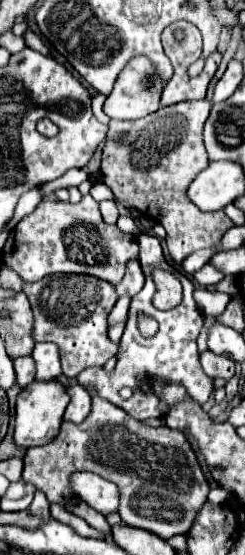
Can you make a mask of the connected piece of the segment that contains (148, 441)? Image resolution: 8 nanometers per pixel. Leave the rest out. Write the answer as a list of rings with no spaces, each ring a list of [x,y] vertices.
[[[90,388],[90,396],[92,396],[92,412],[88,414],[84,422],[80,424],[62,422],[60,434],[50,444],[34,446],[26,450],[22,480],[34,484],[40,492],[44,492],[50,504],[66,504],[70,498],[74,498],[70,476],[74,472],[90,470],[114,482],[120,488],[122,502],[118,506],[118,514],[124,524],[150,530],[158,534],[160,538],[172,538],[174,534],[186,534],[190,524],[194,524],[194,516],[198,514],[198,510],[202,508],[208,496],[208,482],[200,470],[196,454],[192,452],[186,436],[180,430],[170,430],[166,426],[160,426],[160,428],[144,426],[132,416],[126,416],[126,412],[122,412],[108,400],[102,400],[94,388]]]

